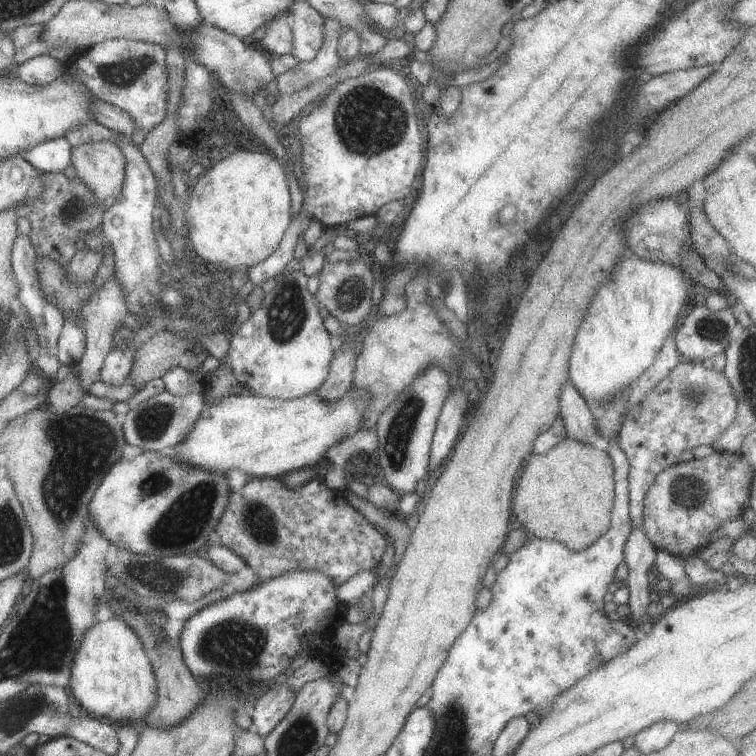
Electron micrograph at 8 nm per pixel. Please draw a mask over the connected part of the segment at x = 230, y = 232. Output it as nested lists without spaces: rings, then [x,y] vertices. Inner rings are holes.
[[[233,152],[221,158],[211,168],[202,166],[201,176],[187,190],[187,198],[189,201],[183,209],[182,220],[189,247],[193,254],[215,271],[220,268],[229,271],[239,270],[240,267],[249,268],[265,260],[275,250],[292,220],[284,168],[273,155],[267,153]]]

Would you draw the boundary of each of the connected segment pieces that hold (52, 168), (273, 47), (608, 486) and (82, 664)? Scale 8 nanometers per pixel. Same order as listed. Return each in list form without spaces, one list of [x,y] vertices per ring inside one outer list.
[[[54,138],[26,150],[23,158],[39,173],[61,173],[70,164],[70,150],[64,138]]]
[[[281,13],[264,24],[260,49],[268,54],[285,56],[291,52],[291,32],[286,13]]]
[[[565,437],[545,454],[531,454],[511,494],[511,516],[538,539],[549,539],[579,552],[607,532],[614,497],[613,465],[601,445]]]
[[[109,616],[105,620],[97,620],[83,632],[79,640],[79,648],[75,648],[75,656],[71,660],[71,676],[69,690],[78,706],[88,715],[111,721],[115,726],[131,724],[139,728],[144,725],[151,708],[155,708],[155,678],[151,661],[135,636],[135,632],[117,616]]]

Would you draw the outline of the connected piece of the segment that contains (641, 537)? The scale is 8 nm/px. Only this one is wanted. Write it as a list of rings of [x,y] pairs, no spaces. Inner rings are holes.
[[[631,527],[625,539],[623,558],[628,568],[625,578],[630,610],[628,622],[637,633],[640,633],[637,625],[647,619],[646,608],[652,599],[649,583],[653,576],[649,574],[649,568],[656,554],[657,549],[647,540],[643,530]]]

